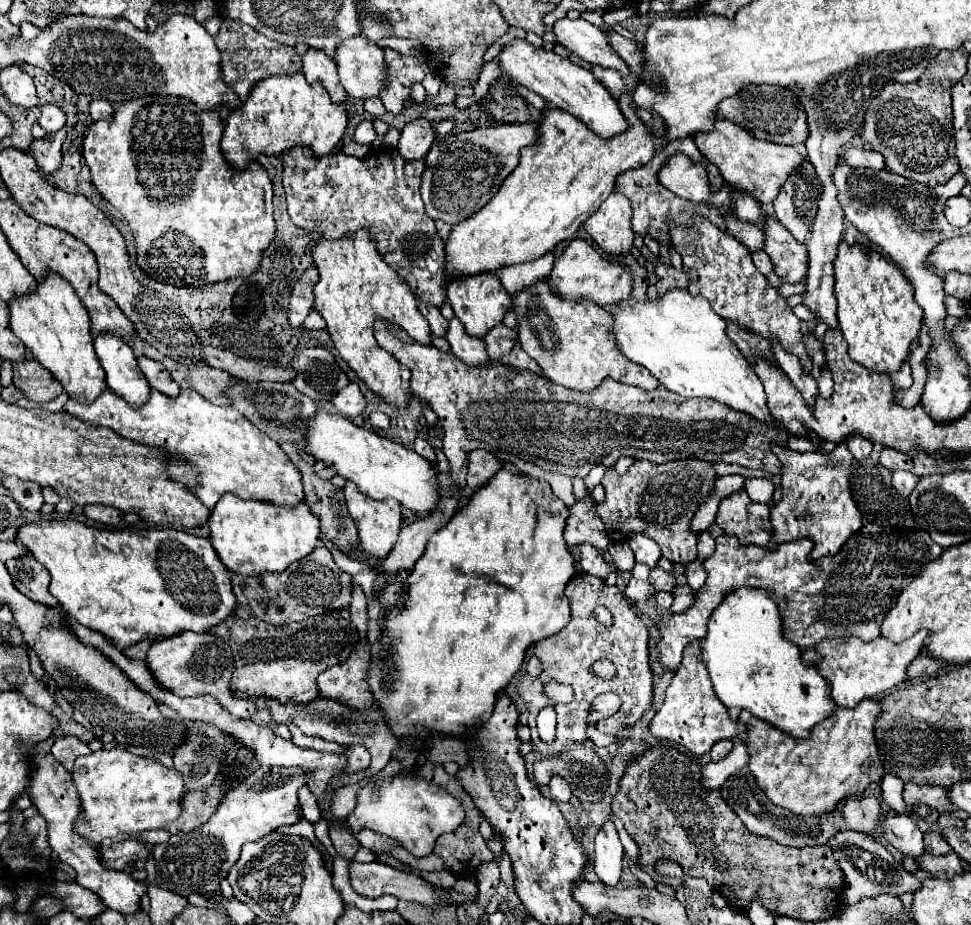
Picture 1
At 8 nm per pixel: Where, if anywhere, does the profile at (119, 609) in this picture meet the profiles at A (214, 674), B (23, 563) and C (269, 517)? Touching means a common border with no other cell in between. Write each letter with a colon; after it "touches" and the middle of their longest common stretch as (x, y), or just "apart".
A: touches (182, 632)
B: touches (49, 574)
C: touches (219, 557)

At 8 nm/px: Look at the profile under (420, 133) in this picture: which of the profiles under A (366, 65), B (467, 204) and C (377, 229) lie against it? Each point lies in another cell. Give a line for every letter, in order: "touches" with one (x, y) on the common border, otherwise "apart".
A: apart
B: touches (430, 148)
C: touches (406, 158)

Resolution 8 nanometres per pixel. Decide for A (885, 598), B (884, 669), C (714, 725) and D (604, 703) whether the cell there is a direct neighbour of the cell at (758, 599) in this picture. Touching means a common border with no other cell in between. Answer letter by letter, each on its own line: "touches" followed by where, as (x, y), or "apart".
A: touches (779, 614)
B: touches (821, 673)
C: touches (710, 678)
D: apart

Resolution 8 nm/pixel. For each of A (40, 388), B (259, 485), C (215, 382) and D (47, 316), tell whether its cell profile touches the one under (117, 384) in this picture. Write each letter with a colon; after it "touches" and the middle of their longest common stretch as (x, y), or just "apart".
A: apart
B: touches (129, 401)
C: touches (132, 350)
D: touches (99, 362)

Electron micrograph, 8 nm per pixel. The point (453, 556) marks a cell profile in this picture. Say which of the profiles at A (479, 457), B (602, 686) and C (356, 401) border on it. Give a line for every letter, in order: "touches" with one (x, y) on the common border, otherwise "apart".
A: touches (488, 480)
B: touches (570, 610)
C: apart

